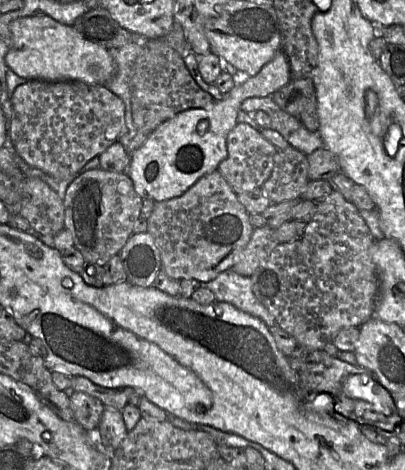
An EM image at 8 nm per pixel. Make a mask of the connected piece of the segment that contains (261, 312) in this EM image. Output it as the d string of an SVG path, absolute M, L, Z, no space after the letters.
M227 269L202 285L214 293L216 301L230 303L239 310L259 318L268 328L278 325L275 318L255 297L250 277Z

